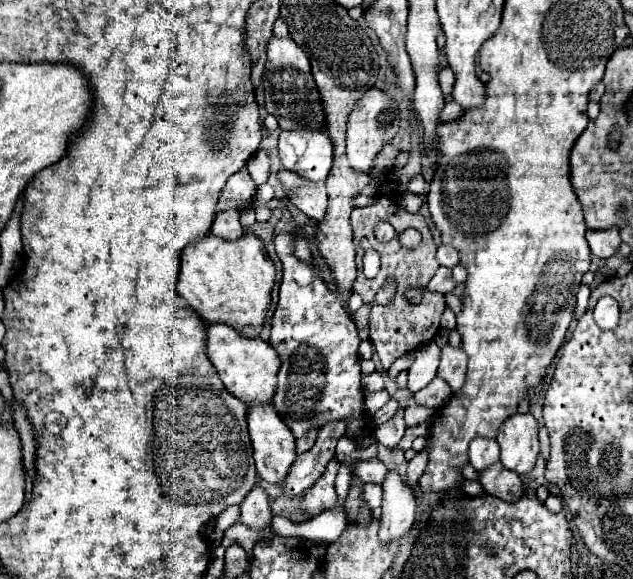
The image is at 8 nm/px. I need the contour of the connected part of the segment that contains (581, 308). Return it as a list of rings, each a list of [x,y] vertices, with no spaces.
[[[582,284],[580,290],[578,290],[578,294],[576,294],[576,318],[580,318],[586,312],[590,294],[592,294],[592,288],[588,284]]]

